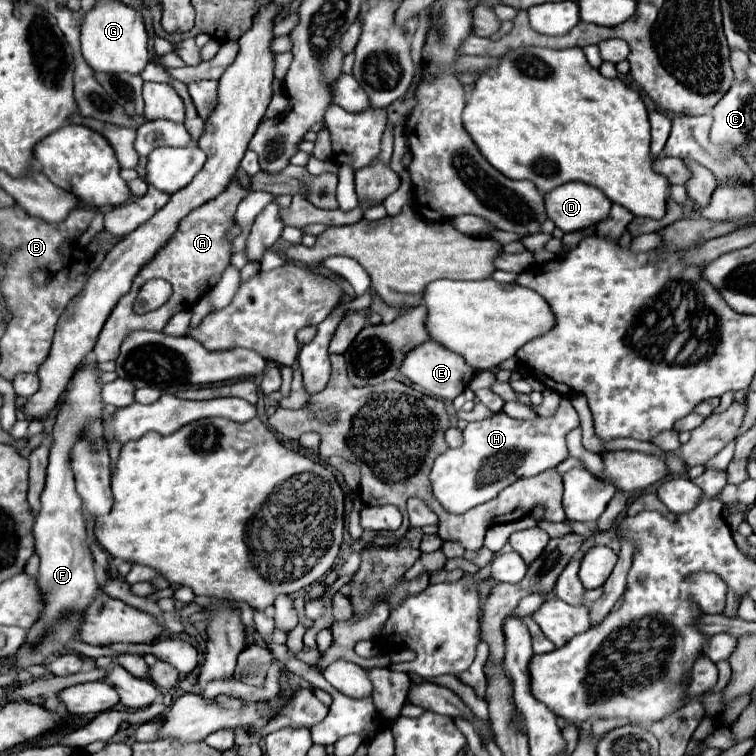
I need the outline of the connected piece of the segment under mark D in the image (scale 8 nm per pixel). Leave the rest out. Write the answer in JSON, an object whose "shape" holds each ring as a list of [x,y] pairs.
{"shape":[[[568,182],[544,194],[548,218],[564,232],[574,232],[598,224],[610,212],[612,202],[594,186],[584,182]]]}

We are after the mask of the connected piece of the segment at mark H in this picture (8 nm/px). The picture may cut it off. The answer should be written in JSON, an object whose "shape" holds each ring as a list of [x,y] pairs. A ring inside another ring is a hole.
{"shape":[[[564,396],[558,412],[552,418],[540,416],[536,420],[524,422],[498,412],[492,418],[468,422],[462,432],[462,446],[446,450],[434,462],[434,468],[430,472],[434,496],[452,514],[464,514],[466,510],[492,500],[504,486],[510,486],[520,478],[536,476],[564,462],[568,458],[566,434],[578,426],[580,416],[576,414],[570,400]]]}

